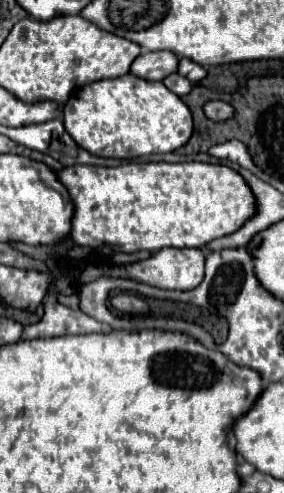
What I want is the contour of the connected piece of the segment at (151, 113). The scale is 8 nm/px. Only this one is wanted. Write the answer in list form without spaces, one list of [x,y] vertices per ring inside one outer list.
[[[126,73],[124,77],[98,81],[96,85],[86,85],[84,89],[76,91],[76,97],[64,105],[64,127],[70,133],[70,137],[88,153],[98,157],[112,157],[112,159],[132,159],[140,155],[150,153],[170,153],[178,147],[186,145],[192,137],[192,113],[186,107],[186,103],[166,89],[164,83],[154,83],[140,79],[132,73]]]

